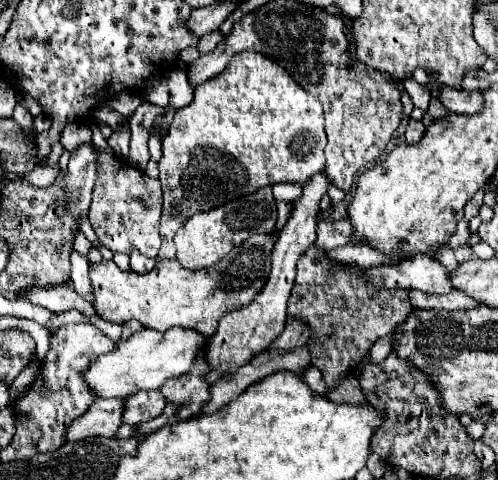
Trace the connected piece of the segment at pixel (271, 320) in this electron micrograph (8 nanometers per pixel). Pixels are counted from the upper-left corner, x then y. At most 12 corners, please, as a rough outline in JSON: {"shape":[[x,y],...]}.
{"shape":[[324,170],[302,186],[266,286],[228,312],[206,362],[236,372],[284,330],[296,260],[316,242]]}

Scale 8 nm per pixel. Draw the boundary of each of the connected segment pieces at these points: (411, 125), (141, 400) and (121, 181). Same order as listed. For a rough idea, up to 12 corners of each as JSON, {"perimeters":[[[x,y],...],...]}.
{"perimeters":[[[410,120],[406,126],[406,144],[416,144],[424,136],[424,124]],[[162,392],[128,396],[124,422],[140,424],[162,414]],[[96,148],[90,224],[156,258],[162,184]]]}

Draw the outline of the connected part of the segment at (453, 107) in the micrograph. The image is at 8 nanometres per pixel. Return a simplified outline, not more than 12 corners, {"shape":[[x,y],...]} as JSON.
{"shape":[[440,88],[438,100],[458,114],[482,108],[482,92]]}

